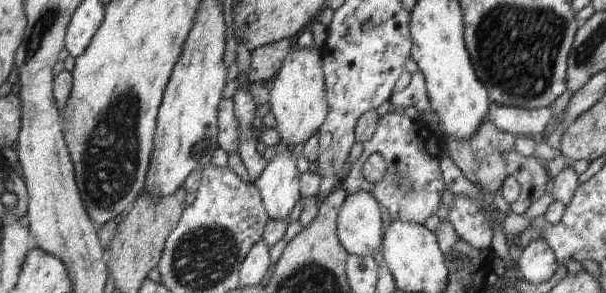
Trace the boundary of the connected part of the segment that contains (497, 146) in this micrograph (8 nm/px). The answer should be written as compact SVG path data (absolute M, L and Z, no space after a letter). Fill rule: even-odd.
M488 119L479 125L479 129L475 133L477 135L473 135L473 139L463 139L463 141L459 141L455 137L446 137L443 140L443 146L448 157L459 167L467 181L487 190L495 197L497 191L501 190L505 183L505 179L509 177L507 165L505 165L505 155L509 151L513 151L516 137L499 131Z

